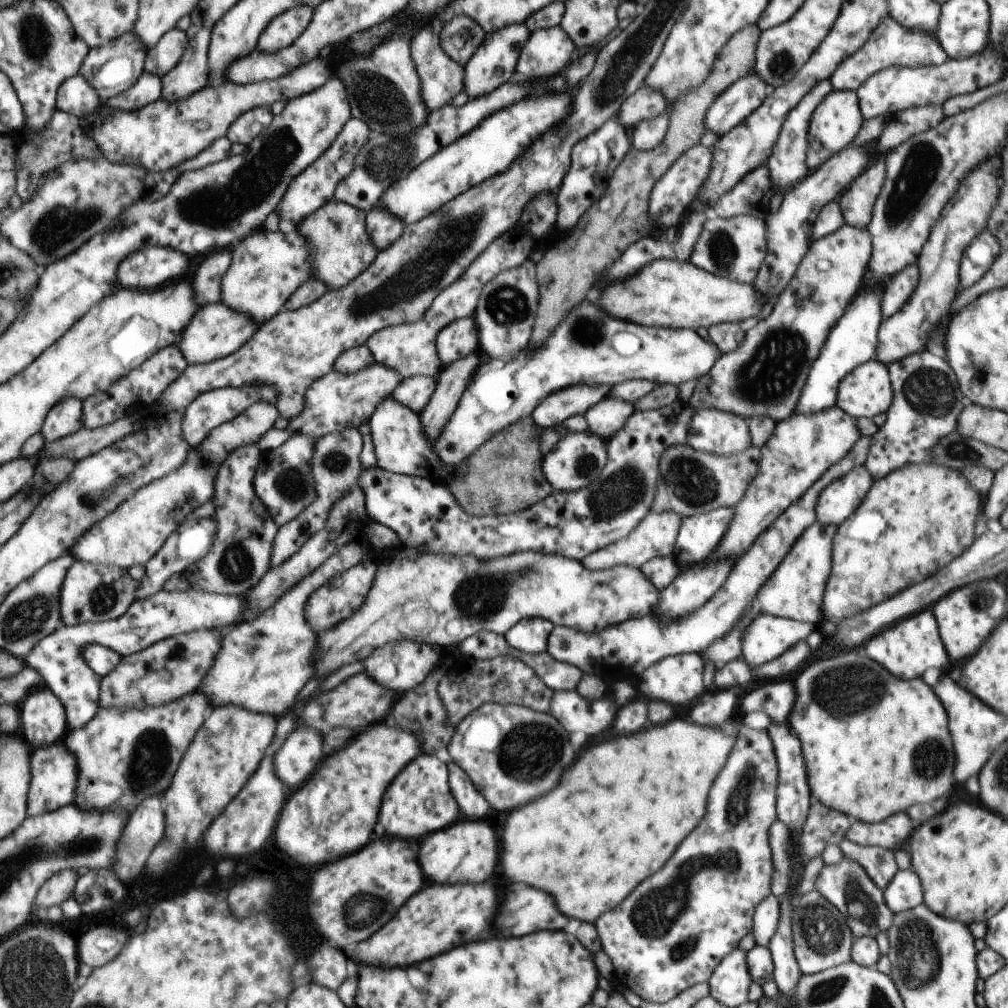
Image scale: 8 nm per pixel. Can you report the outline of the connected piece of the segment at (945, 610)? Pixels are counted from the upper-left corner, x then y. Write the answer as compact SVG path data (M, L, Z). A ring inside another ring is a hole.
M996 580L973 582L943 596L931 609L949 658L954 662L963 662L975 654L1006 616L1006 590Z

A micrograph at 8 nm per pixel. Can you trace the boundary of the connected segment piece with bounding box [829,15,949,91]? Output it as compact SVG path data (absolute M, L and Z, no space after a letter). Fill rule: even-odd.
M890 15L876 26L865 45L851 54L829 78L833 90L857 91L870 76L880 70L893 66L899 67L928 67L940 66L949 59L948 54L942 50L937 38L926 34L926 30L908 30L900 26Z

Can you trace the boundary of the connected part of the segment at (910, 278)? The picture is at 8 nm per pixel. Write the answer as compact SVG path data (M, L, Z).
M910 264L906 270L898 272L894 278L890 278L890 282L886 284L886 290L884 290L884 298L882 298L882 316L888 318L894 312L898 312L902 308L902 304L914 292L916 284L918 284L918 266L916 264Z

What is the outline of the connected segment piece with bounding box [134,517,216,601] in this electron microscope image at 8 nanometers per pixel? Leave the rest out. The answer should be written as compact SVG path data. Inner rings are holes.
M212 517L186 520L178 525L178 528L166 538L162 548L148 560L145 564L145 574L141 578L141 585L138 586L137 600L146 600L149 596L154 596L156 592L163 589L164 584L170 580L171 576L184 573L185 570L201 558L204 558L216 534L216 520Z

